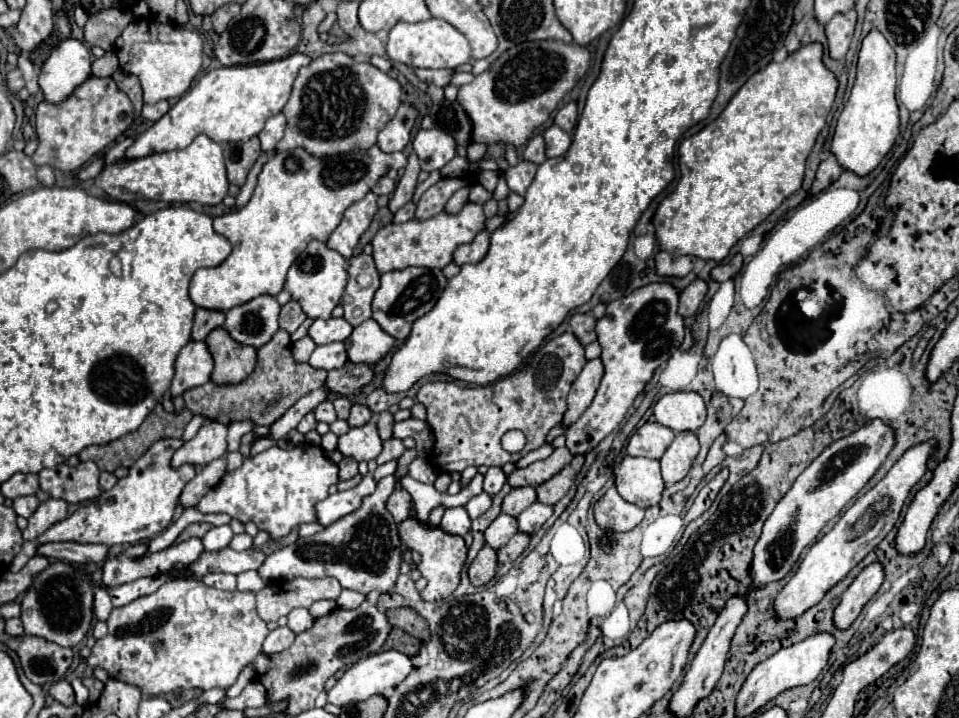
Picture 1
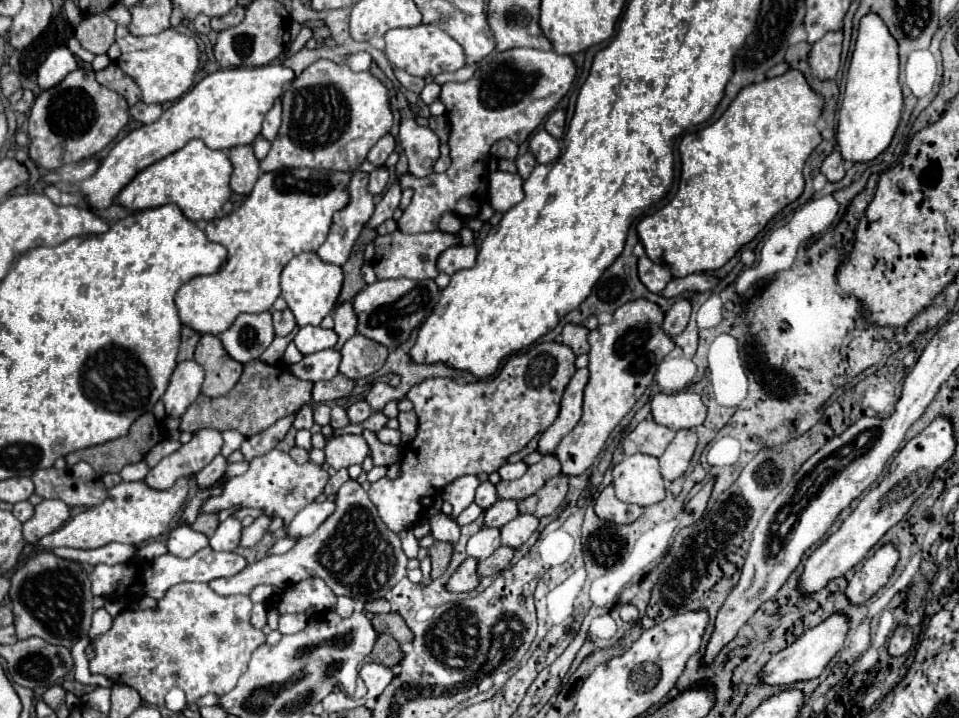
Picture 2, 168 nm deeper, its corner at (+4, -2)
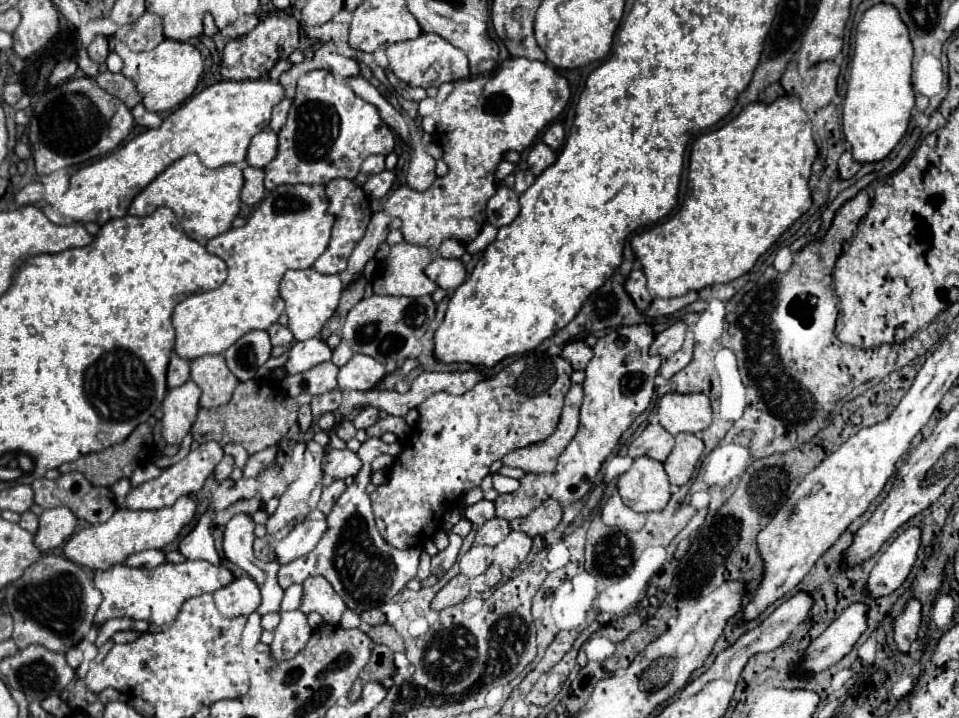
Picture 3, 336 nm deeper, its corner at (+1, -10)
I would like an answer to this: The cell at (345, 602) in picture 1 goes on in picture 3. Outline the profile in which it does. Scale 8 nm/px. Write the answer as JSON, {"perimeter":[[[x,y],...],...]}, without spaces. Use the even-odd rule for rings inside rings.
{"perimeter":[[[345,610],[345,614],[343,614],[339,624],[343,628],[357,628],[357,626],[361,626],[361,616],[355,610]]]}

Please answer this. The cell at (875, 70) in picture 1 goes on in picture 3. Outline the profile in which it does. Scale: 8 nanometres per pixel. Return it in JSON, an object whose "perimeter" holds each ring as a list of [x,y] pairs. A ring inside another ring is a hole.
{"perimeter":[[[877,4],[869,8],[855,32],[855,54],[850,60],[851,74],[843,104],[843,134],[851,144],[855,162],[877,162],[889,156],[895,144],[905,135],[911,118],[911,108],[915,108],[915,95],[911,90],[911,56],[913,56],[911,40],[905,24],[901,22],[897,10],[889,4]]]}

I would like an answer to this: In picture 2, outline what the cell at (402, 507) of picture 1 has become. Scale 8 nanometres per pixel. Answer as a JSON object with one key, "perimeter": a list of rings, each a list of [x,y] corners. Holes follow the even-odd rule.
{"perimeter":[[[542,342],[528,348],[526,352],[508,358],[508,362],[494,378],[468,384],[458,384],[450,378],[430,378],[412,386],[406,396],[414,404],[414,412],[418,416],[418,434],[412,440],[412,446],[402,448],[400,476],[396,480],[380,478],[372,482],[368,490],[368,496],[378,508],[382,522],[396,534],[406,528],[414,528],[422,518],[422,498],[436,497],[434,494],[439,494],[446,484],[454,482],[460,476],[496,472],[502,464],[506,464],[506,458],[510,454],[518,452],[536,434],[544,432],[560,412],[562,392],[576,372],[574,360],[576,356],[568,346],[558,342]]]}

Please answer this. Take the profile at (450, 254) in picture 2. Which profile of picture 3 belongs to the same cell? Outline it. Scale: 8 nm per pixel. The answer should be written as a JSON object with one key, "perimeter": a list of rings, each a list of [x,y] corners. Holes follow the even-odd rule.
{"perimeter":[[[437,258],[427,266],[427,276],[441,288],[451,292],[467,278],[467,268],[459,258]]]}

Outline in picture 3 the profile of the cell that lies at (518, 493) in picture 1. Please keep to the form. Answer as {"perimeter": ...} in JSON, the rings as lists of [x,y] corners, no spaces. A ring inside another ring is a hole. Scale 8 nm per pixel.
{"perimeter":[[[491,518],[489,522],[485,522],[483,526],[477,528],[477,538],[475,538],[475,544],[489,544],[489,546],[495,546],[499,544],[513,528],[509,526],[509,520],[507,518]]]}

